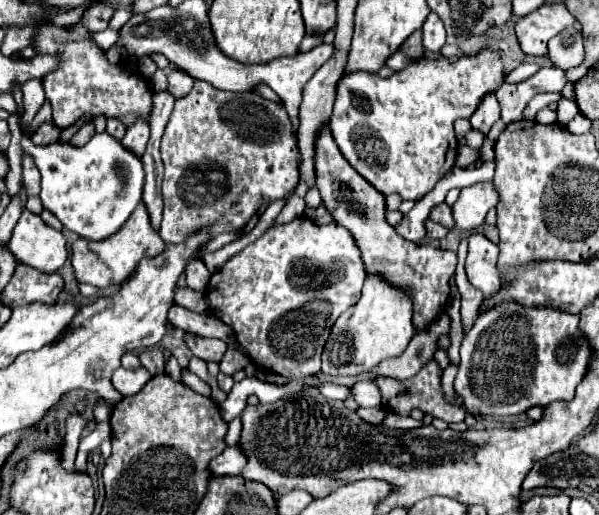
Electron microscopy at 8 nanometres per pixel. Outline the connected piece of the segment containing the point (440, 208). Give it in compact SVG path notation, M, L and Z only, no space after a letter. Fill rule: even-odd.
M438 204L432 212L430 212L430 218L446 228L454 228L454 220L452 220L452 210L448 210L448 204Z

